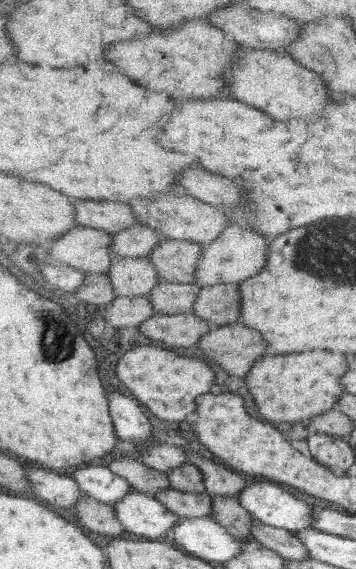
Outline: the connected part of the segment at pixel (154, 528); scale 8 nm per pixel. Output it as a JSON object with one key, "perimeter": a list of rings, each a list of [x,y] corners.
{"perimeter":[[[136,488],[127,493],[122,501],[117,501],[114,507],[117,519],[128,534],[139,539],[168,541],[172,530],[182,521],[155,496]]]}

